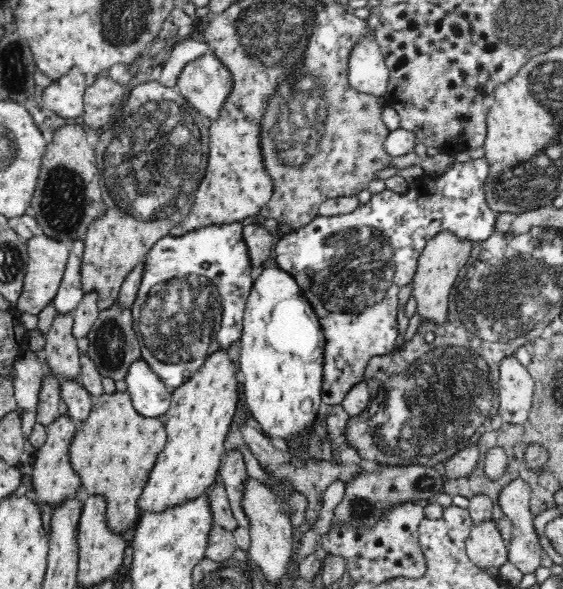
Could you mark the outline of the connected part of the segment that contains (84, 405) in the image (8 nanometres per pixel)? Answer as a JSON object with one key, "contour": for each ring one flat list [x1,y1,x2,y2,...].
{"contour":[[72,379,60,382,60,396,62,399,62,410,77,426,83,424,92,410,94,398,82,386]]}

